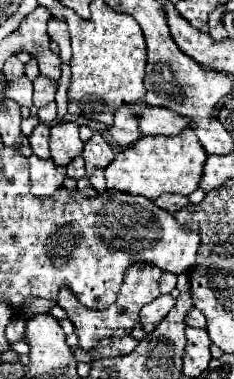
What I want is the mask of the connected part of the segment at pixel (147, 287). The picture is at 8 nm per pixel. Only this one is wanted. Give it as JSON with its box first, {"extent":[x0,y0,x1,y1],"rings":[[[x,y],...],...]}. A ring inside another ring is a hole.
{"extent":[57,263,163,351],"rings":[[[141,263],[131,265],[125,271],[121,293],[117,295],[117,301],[111,307],[103,309],[103,311],[85,309],[85,305],[81,305],[77,301],[77,297],[69,289],[61,289],[59,297],[57,297],[57,305],[61,305],[67,311],[69,319],[73,321],[75,333],[79,337],[79,347],[85,349],[85,351],[89,351],[103,337],[117,337],[117,335],[121,337],[121,335],[127,335],[133,327],[137,327],[139,325],[139,311],[141,311],[141,307],[147,305],[147,303],[151,303],[153,299],[157,299],[161,295],[159,293],[159,277],[161,277],[161,273],[163,273],[161,269],[151,267],[151,265],[141,265]]]}

